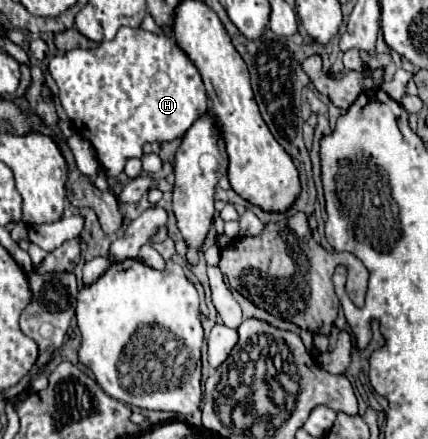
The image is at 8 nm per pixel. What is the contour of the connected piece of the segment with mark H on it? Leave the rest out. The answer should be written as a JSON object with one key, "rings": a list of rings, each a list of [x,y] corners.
{"rings":[[[121,28],[113,40],[101,42],[93,50],[71,50],[63,56],[53,56],[49,72],[53,80],[57,80],[61,106],[73,122],[75,132],[93,144],[105,178],[117,178],[125,168],[125,160],[141,156],[145,142],[169,142],[181,138],[207,110],[207,94],[197,68],[167,34]]]}

